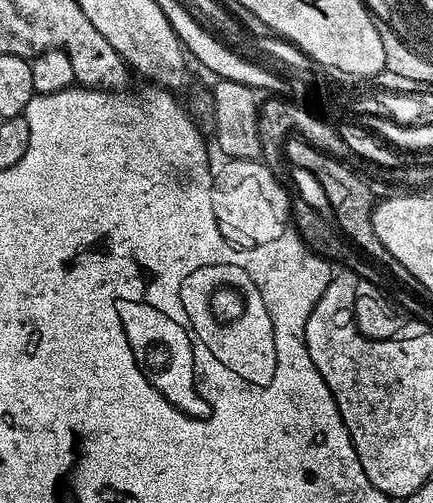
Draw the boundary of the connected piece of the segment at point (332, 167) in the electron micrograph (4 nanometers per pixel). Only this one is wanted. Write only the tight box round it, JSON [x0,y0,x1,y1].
[284,134,415,284]

